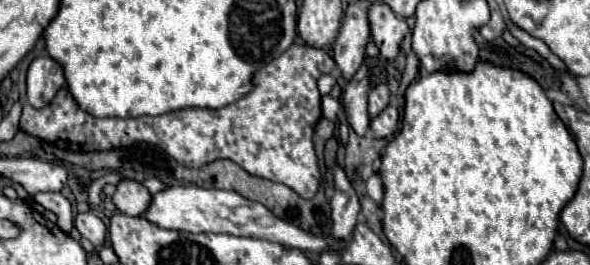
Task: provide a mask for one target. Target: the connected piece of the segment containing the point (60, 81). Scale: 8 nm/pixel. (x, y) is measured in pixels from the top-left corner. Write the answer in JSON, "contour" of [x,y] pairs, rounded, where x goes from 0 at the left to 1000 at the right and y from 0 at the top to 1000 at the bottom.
{"contour":[[[83,208],[63,215],[46,275],[46,374],[56,404],[69,411],[86,389],[93,351],[110,321],[107,253]]]}

